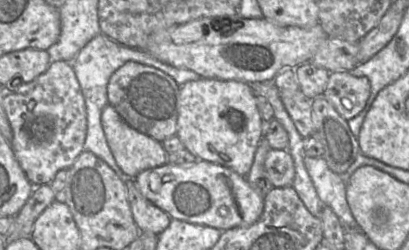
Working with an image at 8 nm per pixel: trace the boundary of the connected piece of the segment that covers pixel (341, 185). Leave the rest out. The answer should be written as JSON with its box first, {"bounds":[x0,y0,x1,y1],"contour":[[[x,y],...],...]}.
{"bounds":[303,156,359,234],"contour":[[[304,156],[303,161],[319,199],[323,206],[330,207],[336,214],[344,227],[344,234],[346,229],[359,229],[348,205],[346,199],[346,184],[342,180],[341,176],[330,170],[323,157],[311,158]]]}

